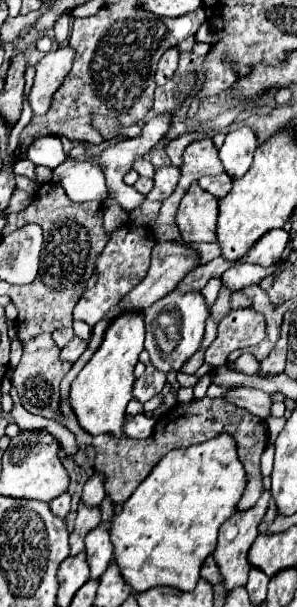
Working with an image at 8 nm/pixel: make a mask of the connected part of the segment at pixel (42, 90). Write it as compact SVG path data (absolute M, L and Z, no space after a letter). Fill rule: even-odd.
M69 46L49 52L45 58L37 62L35 84L27 96L35 116L41 116L49 110L51 94L61 86L63 78L71 70L71 64L73 64L73 50Z

